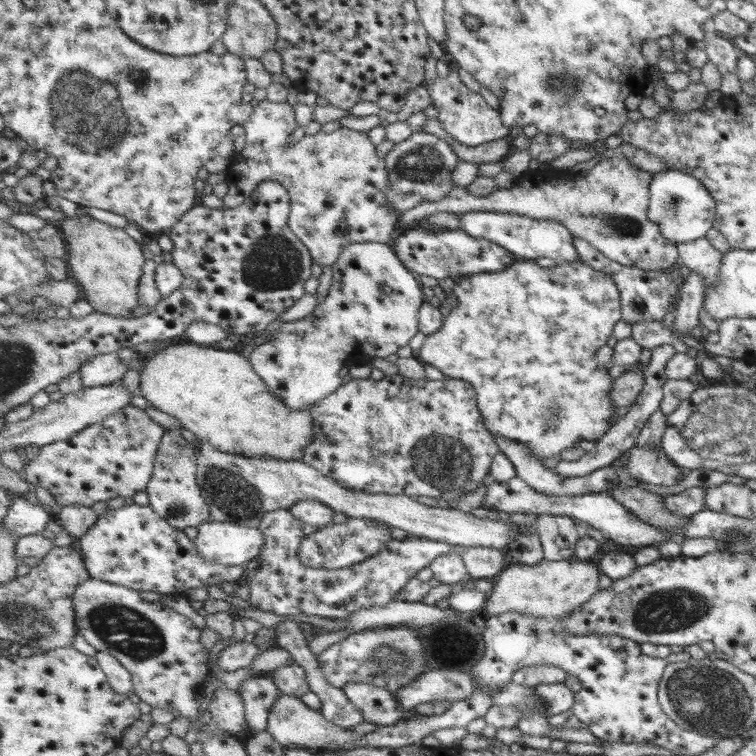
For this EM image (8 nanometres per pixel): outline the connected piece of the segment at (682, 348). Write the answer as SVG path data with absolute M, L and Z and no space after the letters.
M638 322L632 324L632 336L640 348L654 350L658 346L672 345L677 353L694 352L692 348L673 336L663 322Z

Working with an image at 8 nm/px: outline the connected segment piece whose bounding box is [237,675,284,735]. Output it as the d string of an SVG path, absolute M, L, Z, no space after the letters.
M256 676L246 679L237 687L246 702L247 719L251 734L268 729L270 711L280 699L282 691L270 676Z

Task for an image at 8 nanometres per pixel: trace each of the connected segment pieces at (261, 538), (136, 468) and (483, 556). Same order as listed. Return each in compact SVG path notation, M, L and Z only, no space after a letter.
M208 521L202 524L195 542L202 558L225 566L246 566L259 560L265 549L265 535L259 528L229 522Z
M134 405L127 406L102 422L85 428L67 441L43 446L40 454L30 460L26 468L28 472L26 479L35 486L48 489L63 506L91 507L114 498L132 498L138 492L148 490L166 432L168 429L162 426L162 423L156 422L148 414L147 409Z
M468 547L463 558L473 580L498 579L508 567L504 564L506 556L494 548Z

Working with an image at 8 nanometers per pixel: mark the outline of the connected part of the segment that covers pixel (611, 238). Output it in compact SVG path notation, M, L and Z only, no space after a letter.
M602 155L602 159L584 177L570 176L570 172L566 170L558 172L556 169L554 172L554 168L552 168L550 174L542 170L536 172L536 176L532 176L532 178L526 178L524 175L524 180L521 181L522 184L515 184L511 189L499 189L489 196L482 197L473 194L468 187L460 188L458 186L445 200L426 202L404 213L402 222L394 230L395 236L402 235L408 227L422 223L428 216L434 216L438 213L462 214L462 212L474 211L516 213L532 218L561 222L573 232L575 237L588 240L608 258L621 262L624 266L638 267L642 270L664 271L670 269L678 260L680 252L677 244L667 239L661 233L661 226L648 217L651 198L649 187L652 184L652 174L632 166L626 157L607 158Z

